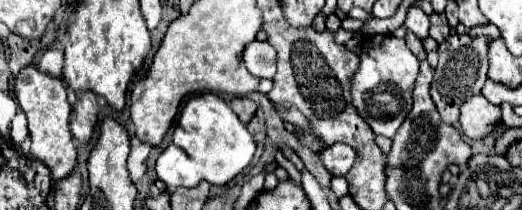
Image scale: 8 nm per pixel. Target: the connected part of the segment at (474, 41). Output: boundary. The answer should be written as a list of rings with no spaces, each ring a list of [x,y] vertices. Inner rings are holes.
[[[467,34],[449,36],[443,44],[439,44],[439,64],[435,68],[435,78],[431,82],[431,98],[441,114],[445,124],[457,124],[459,108],[465,98],[481,92],[487,80],[487,46],[491,40],[487,38],[471,38]]]

